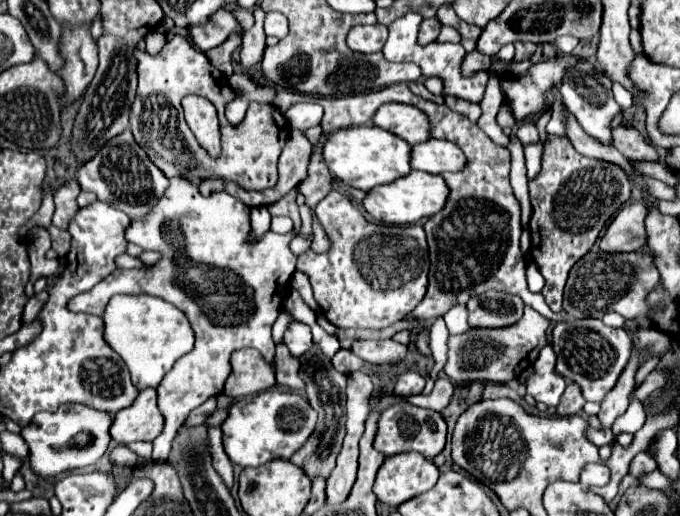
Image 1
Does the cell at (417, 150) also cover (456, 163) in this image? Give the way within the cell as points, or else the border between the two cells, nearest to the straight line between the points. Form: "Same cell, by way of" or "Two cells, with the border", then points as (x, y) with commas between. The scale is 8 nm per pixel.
Same cell, by way of (427, 154)

